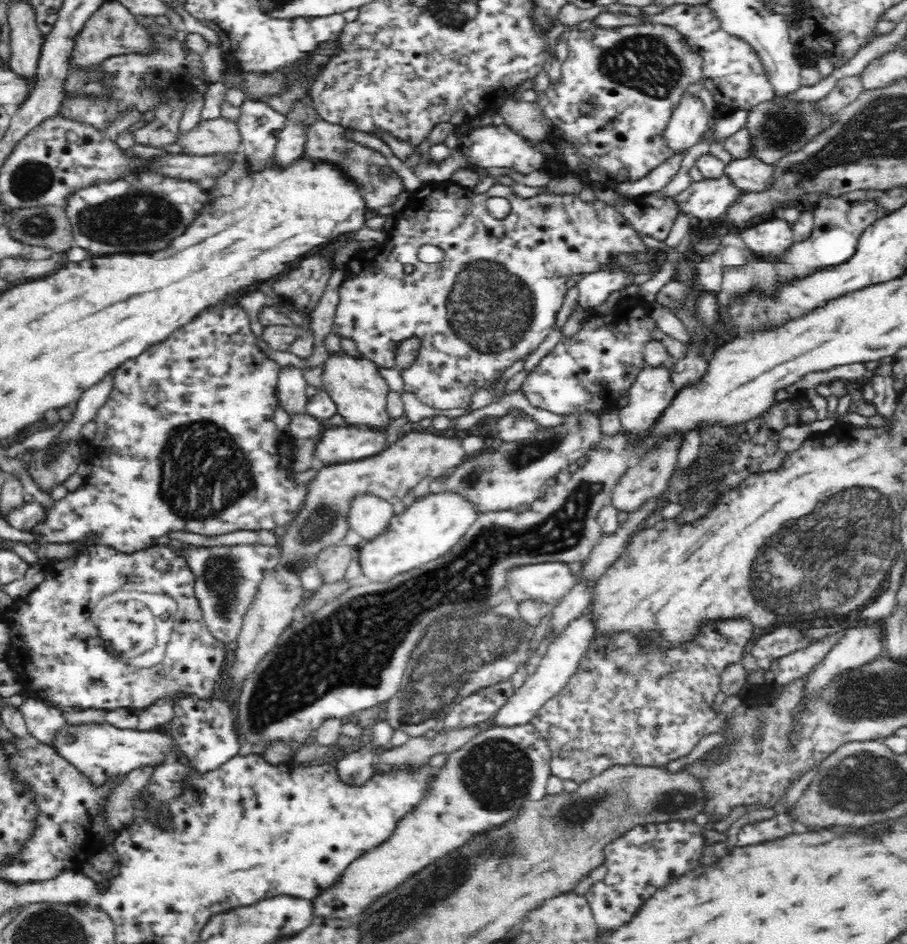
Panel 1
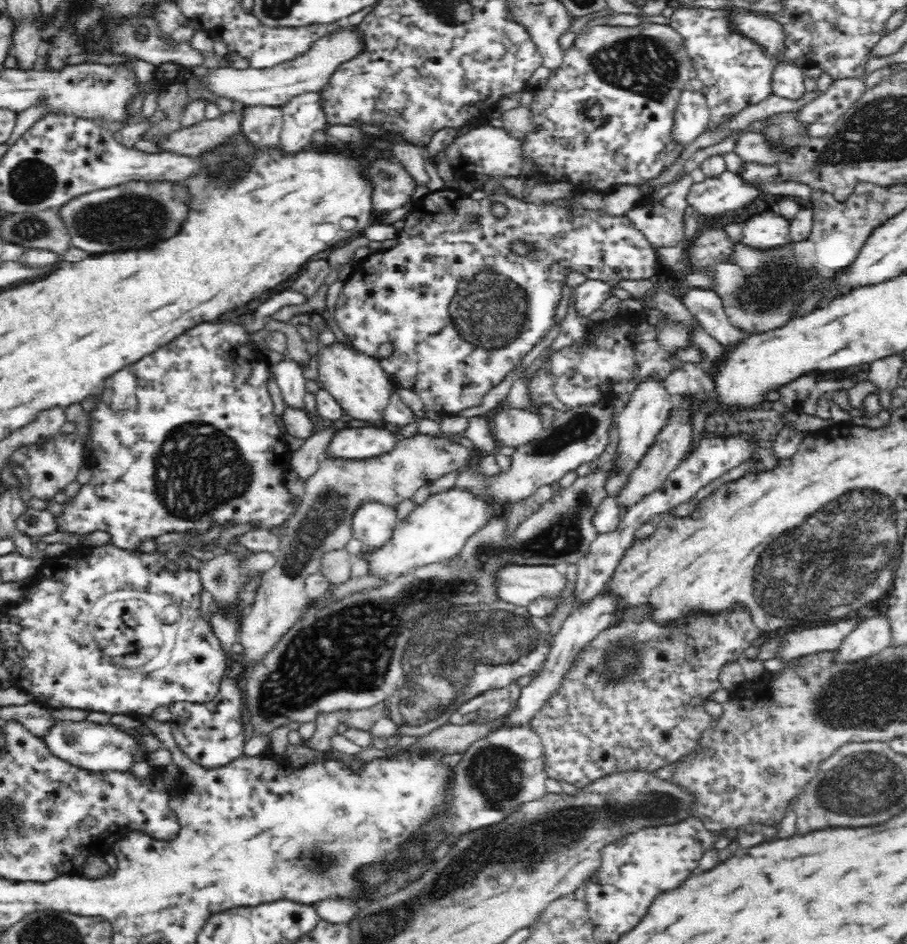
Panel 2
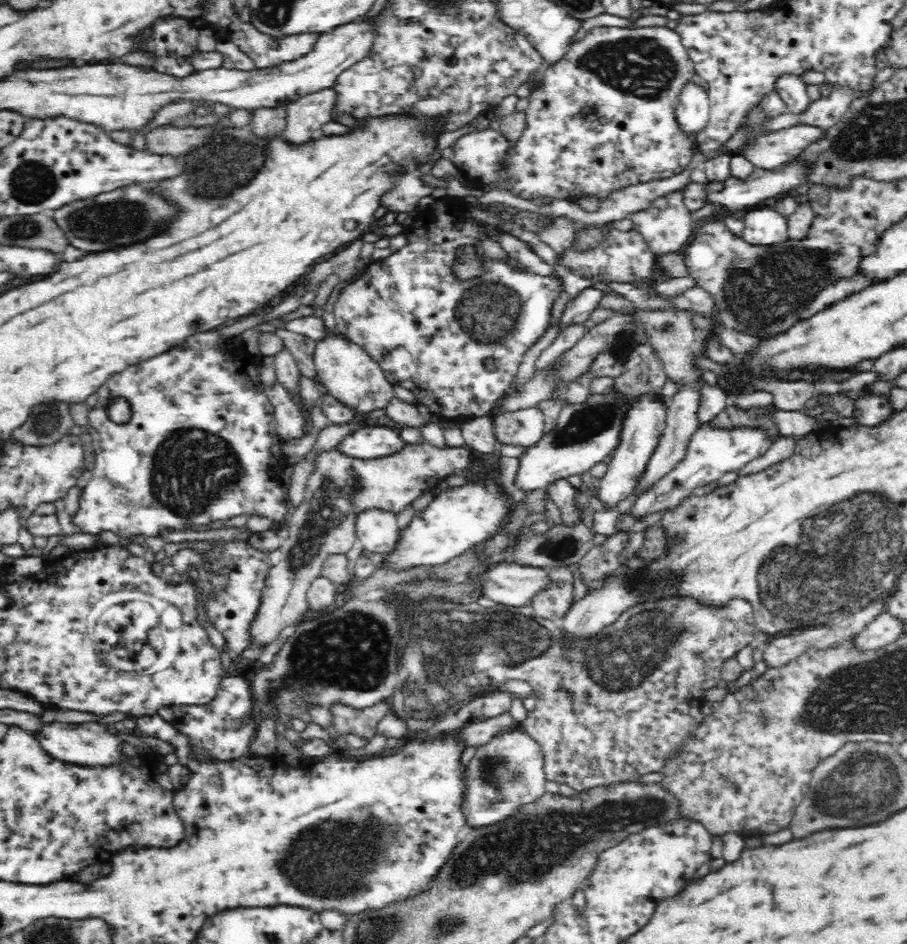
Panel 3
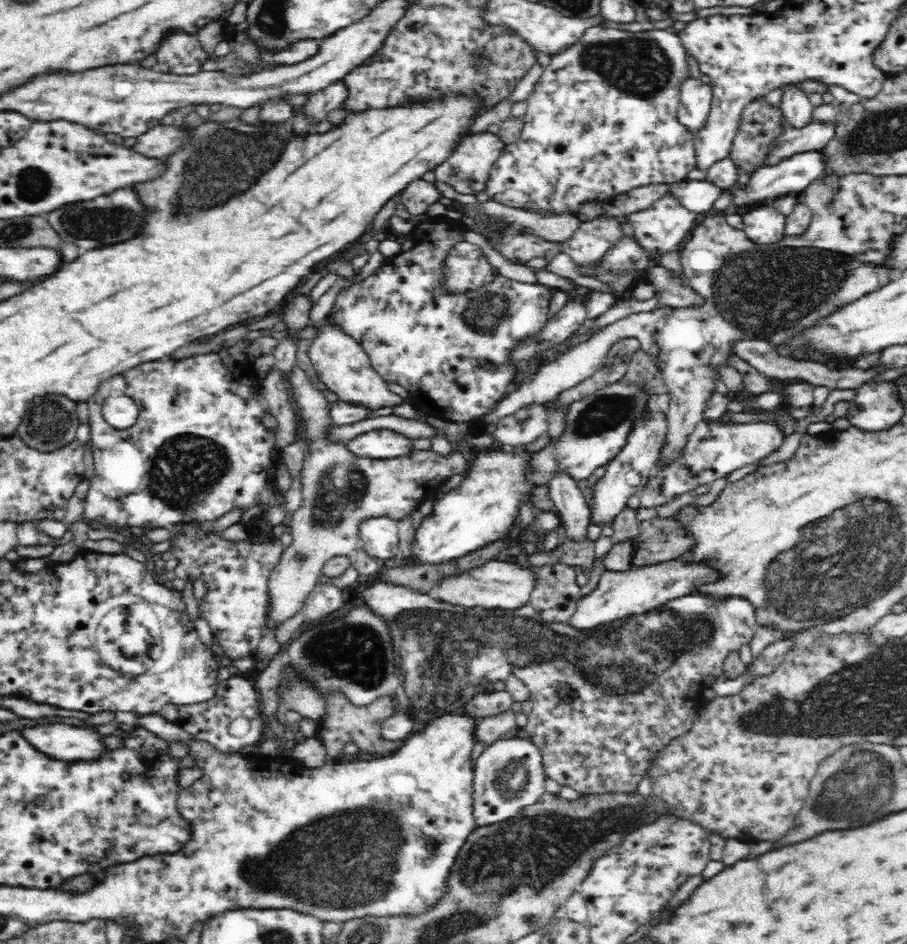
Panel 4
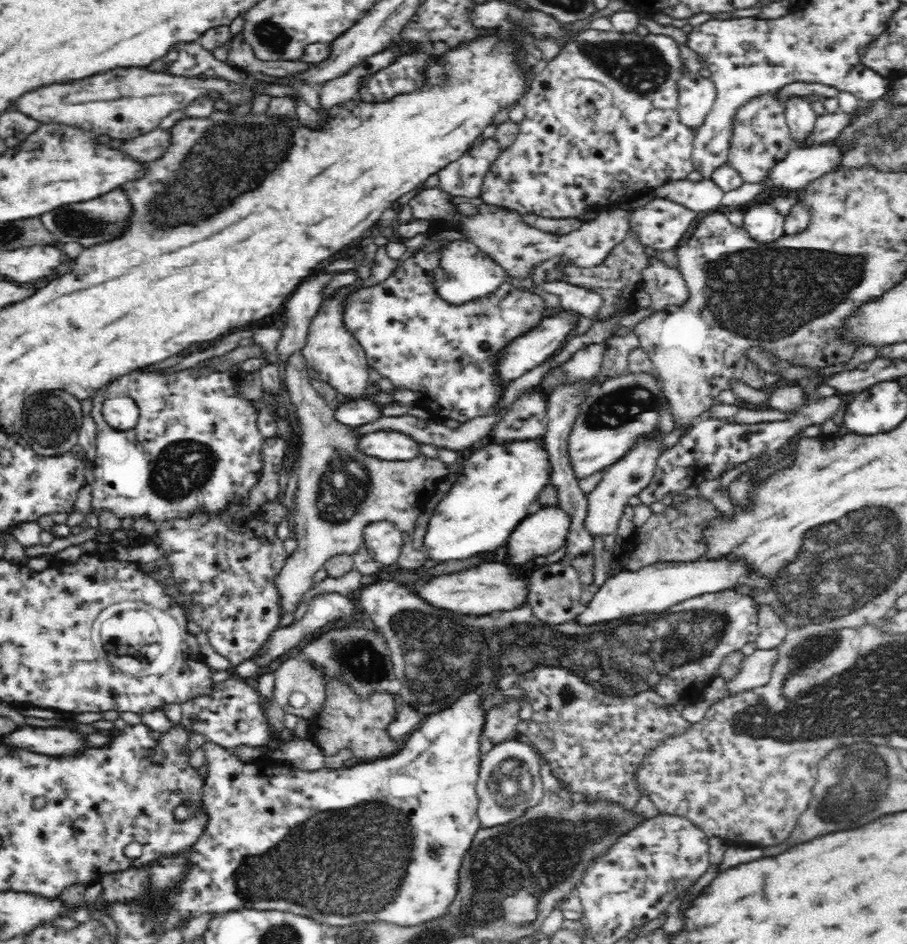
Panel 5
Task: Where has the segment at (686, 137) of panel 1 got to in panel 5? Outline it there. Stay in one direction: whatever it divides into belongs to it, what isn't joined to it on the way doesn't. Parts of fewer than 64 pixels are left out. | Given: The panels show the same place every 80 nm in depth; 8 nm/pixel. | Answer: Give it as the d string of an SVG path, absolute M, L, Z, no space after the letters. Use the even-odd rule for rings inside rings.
M686 68L682 80L678 80L678 116L684 126L696 130L711 111L716 91L713 82L702 77L698 72L692 73Z

